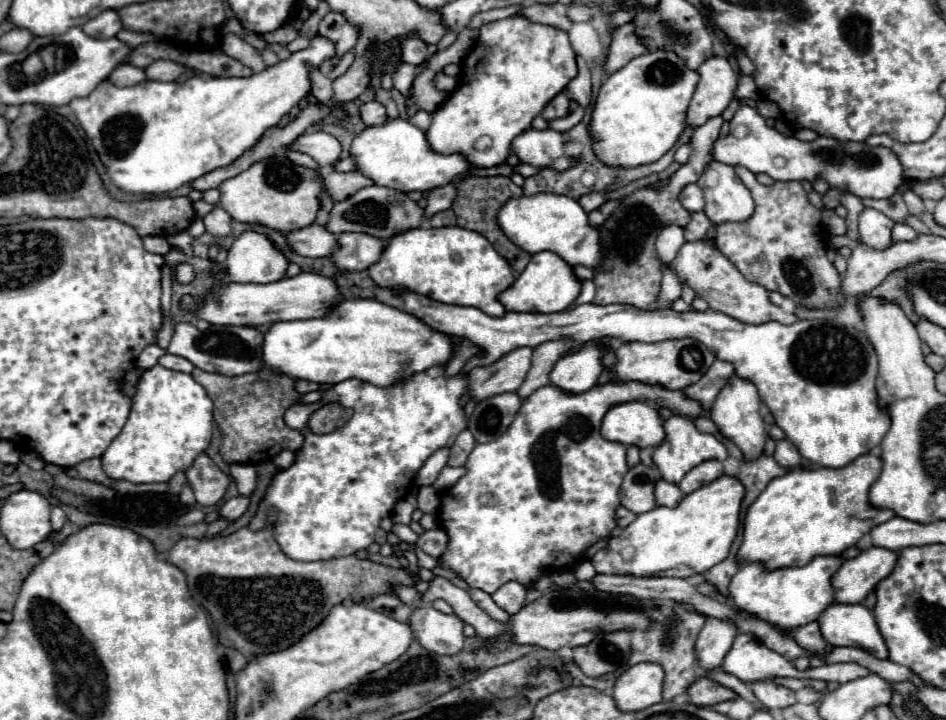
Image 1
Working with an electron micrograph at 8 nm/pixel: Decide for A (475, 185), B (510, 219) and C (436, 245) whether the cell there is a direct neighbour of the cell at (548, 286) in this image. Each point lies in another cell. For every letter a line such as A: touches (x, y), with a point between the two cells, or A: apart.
A: touches (525, 266)
B: touches (554, 253)
C: touches (502, 291)

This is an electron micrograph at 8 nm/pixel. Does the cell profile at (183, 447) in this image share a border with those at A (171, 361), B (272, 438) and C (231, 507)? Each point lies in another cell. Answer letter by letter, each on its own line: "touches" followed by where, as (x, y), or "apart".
A: touches (173, 369)
B: touches (207, 395)
C: apart

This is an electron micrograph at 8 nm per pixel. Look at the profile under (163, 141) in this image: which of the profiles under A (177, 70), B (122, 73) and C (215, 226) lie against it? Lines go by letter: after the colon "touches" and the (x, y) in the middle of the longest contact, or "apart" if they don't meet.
A: touches (165, 81)
B: touches (126, 85)
C: apart

